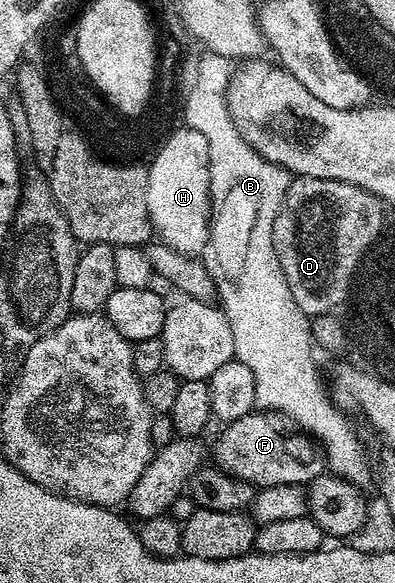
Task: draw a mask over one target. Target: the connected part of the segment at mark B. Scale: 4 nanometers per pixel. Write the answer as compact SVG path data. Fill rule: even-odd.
M194 100L187 101L182 105L182 112L186 121L187 129L194 132L202 132L202 136L206 136L206 148L210 156L210 196L212 197L212 222L208 225L208 242L204 245L202 259L206 271L206 278L209 283L216 285L216 294L220 297L218 301L219 309L224 311L227 318L232 335L234 336L234 358L235 361L246 364L246 368L250 368L250 372L254 372L254 384L256 385L256 405L261 411L275 412L283 416L289 423L295 424L309 438L320 443L326 459L326 466L333 475L343 476L347 481L353 484L361 484L368 478L368 458L364 455L364 446L356 439L346 419L342 418L338 413L337 407L330 399L329 391L320 383L320 374L316 371L316 362L312 359L314 353L314 343L311 328L309 326L309 315L302 312L302 308L298 308L298 304L294 300L294 296L290 292L290 288L286 284L286 280L282 276L282 268L278 264L278 256L274 252L274 220L278 216L278 212L282 208L282 200L288 191L290 175L287 170L276 164L270 164L270 160L266 160L262 156L258 156L258 152L254 152L254 148L250 148L250 144L246 144L246 140L242 140L242 136L238 132L238 128L230 130L230 134L222 134L220 126L218 126L218 100Z

